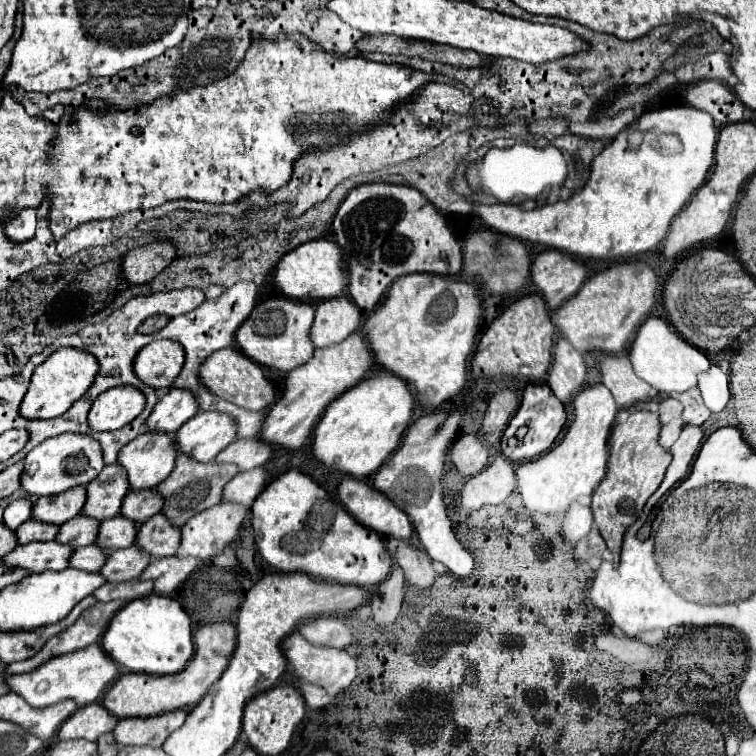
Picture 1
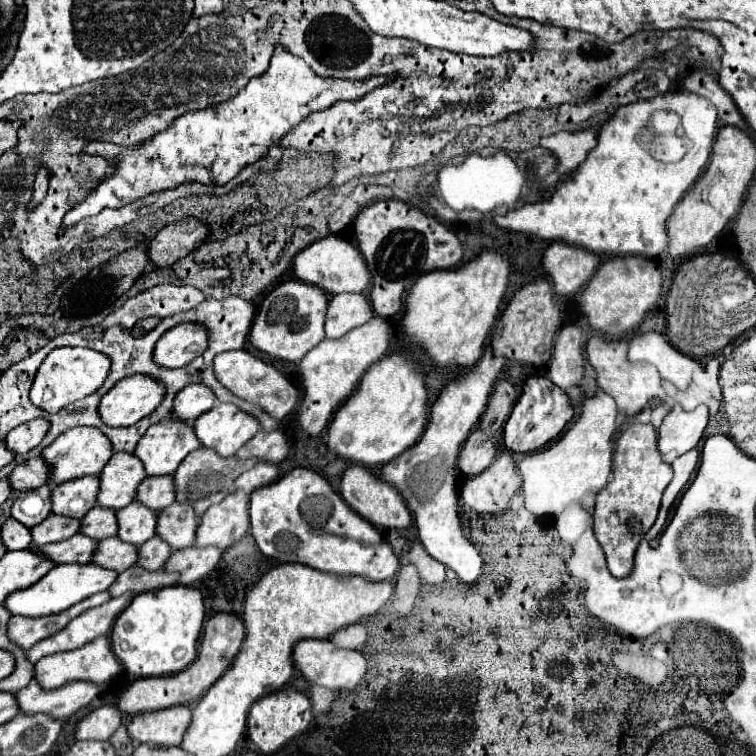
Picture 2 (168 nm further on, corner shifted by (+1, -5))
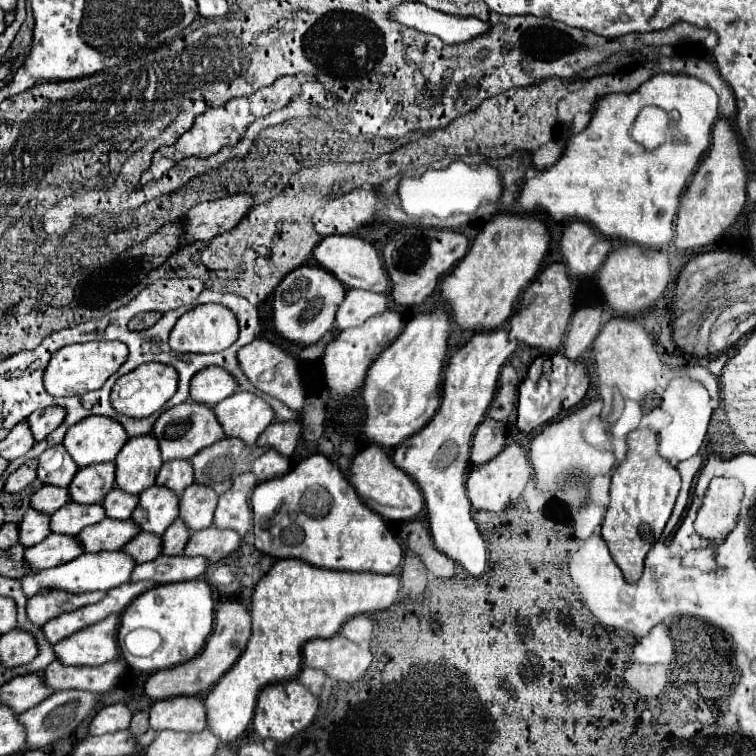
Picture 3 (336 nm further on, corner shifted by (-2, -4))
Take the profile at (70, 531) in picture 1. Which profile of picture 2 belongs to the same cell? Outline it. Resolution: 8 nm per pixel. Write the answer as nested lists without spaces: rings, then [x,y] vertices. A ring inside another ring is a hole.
[[[93,507],[83,519],[81,519],[81,527],[79,533],[101,541],[107,537],[113,537],[117,531],[117,523],[115,523],[115,511],[105,511],[105,507]]]

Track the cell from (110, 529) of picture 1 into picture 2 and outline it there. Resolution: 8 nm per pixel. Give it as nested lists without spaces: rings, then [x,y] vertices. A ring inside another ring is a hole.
[[[129,503],[129,507],[117,511],[117,537],[125,543],[141,545],[155,535],[157,513],[149,511],[141,503]]]

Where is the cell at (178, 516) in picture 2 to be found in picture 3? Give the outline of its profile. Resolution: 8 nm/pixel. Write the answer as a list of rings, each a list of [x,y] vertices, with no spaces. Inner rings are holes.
[[[192,484],[180,498],[180,518],[192,532],[212,524],[218,494],[202,484]]]

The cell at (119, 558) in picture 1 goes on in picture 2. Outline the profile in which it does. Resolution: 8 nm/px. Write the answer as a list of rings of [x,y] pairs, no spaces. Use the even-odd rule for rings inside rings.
[[[153,537],[149,541],[145,541],[143,545],[139,545],[137,549],[137,567],[145,569],[145,571],[157,571],[163,567],[165,559],[169,559],[171,549],[167,543],[161,543],[161,539]]]

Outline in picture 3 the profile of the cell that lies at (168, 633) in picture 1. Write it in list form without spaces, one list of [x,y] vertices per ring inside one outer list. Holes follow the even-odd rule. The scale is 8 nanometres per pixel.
[[[188,580],[188,582],[156,586],[140,594],[140,598],[136,598],[124,610],[118,640],[122,642],[122,638],[134,628],[152,628],[160,634],[162,644],[150,658],[136,658],[128,654],[124,648],[122,648],[122,656],[130,668],[140,672],[158,672],[164,668],[172,668],[176,664],[184,664],[202,650],[208,634],[212,632],[212,622],[214,622],[214,600],[206,580]]]

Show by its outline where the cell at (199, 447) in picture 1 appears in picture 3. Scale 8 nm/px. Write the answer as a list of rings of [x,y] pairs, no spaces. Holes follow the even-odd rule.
[[[236,392],[214,406],[228,438],[242,438],[246,444],[256,444],[256,438],[274,420],[274,410],[268,402],[252,392]]]

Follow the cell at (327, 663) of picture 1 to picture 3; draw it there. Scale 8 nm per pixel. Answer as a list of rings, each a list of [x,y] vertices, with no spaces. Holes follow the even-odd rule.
[[[342,634],[328,640],[310,640],[304,646],[302,656],[304,666],[324,670],[336,682],[356,682],[372,662],[368,648],[350,642]]]

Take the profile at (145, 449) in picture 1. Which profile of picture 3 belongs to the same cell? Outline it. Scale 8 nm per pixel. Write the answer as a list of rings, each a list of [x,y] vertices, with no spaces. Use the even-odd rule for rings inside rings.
[[[186,400],[178,406],[172,406],[168,410],[164,410],[158,418],[158,422],[154,424],[152,430],[160,442],[160,450],[162,450],[162,458],[164,460],[174,460],[174,458],[192,458],[198,450],[218,442],[224,438],[224,430],[220,426],[220,422],[216,420],[216,414],[212,408],[208,408],[208,404],[200,404],[194,400]]]

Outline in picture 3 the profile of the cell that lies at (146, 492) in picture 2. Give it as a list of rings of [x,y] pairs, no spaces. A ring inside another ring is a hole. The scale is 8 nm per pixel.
[[[168,460],[162,464],[162,470],[156,478],[158,486],[166,486],[170,490],[174,490],[176,494],[182,494],[182,490],[186,490],[190,484],[194,482],[194,468],[190,464],[190,460]]]

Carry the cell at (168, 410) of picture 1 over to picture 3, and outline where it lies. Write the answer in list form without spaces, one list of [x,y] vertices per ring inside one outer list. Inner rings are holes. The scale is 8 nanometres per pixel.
[[[208,366],[200,370],[190,382],[190,398],[208,406],[216,406],[220,400],[238,392],[238,380],[222,366]]]

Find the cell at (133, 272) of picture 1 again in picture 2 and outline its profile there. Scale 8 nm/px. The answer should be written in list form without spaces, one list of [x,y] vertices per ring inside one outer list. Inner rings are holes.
[[[187,217],[183,221],[171,223],[163,227],[155,239],[151,239],[147,247],[147,257],[155,265],[155,269],[171,267],[175,261],[183,259],[191,251],[195,251],[201,243],[205,243],[207,225],[199,219]]]

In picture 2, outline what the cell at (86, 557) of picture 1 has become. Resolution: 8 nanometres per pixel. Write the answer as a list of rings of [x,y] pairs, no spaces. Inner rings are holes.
[[[109,537],[103,539],[101,543],[97,543],[95,547],[97,551],[93,551],[93,559],[91,563],[97,563],[103,569],[111,569],[115,573],[123,573],[125,569],[129,569],[131,565],[135,565],[135,553],[137,547],[121,543],[117,537]]]

